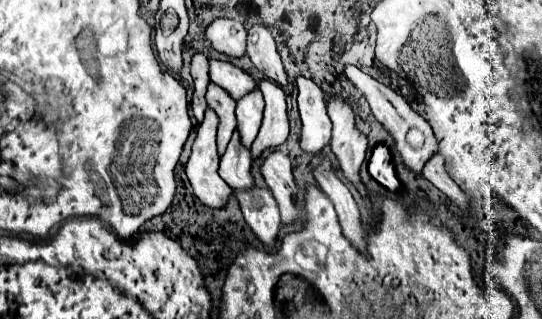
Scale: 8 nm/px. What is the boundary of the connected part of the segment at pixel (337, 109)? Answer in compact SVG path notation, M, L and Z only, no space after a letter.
M332 93L328 99L328 115L332 119L332 153L340 161L344 175L364 197L368 197L368 191L358 177L358 169L364 163L368 151L368 139L362 131L356 129L356 115L352 107L336 93Z

